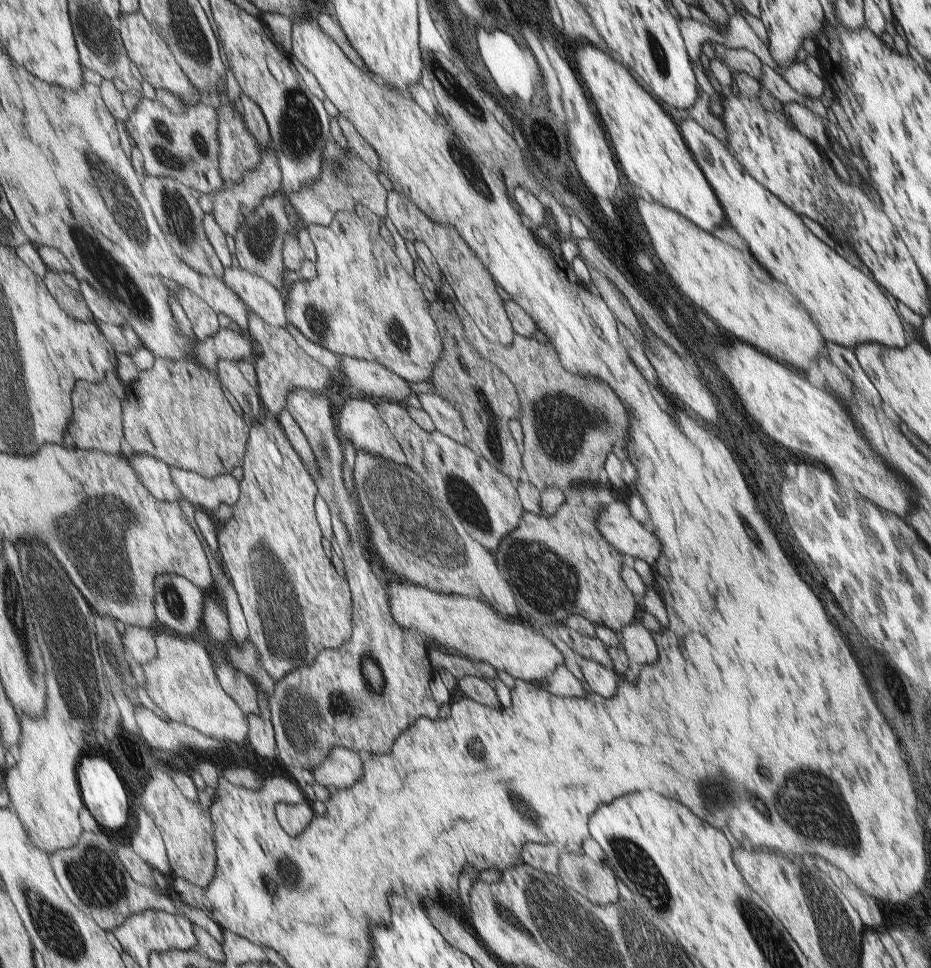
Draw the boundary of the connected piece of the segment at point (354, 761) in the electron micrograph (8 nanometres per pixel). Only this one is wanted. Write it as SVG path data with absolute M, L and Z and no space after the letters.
M338 746L327 762L317 772L316 780L331 793L352 787L364 775L365 767L360 752Z

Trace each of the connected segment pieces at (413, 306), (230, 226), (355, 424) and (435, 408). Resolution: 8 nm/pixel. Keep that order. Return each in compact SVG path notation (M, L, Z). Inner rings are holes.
M340 212L330 227L313 225L309 232L319 252L317 268L319 278L315 280L296 280L285 295L286 314L290 325L303 331L310 340L327 347L338 355L373 361L395 372L409 382L429 381L432 377L436 360L442 352L440 336L434 322L428 316L428 300L424 298L416 280L400 266L392 246L384 242L380 234L368 230L360 216L352 212ZM374 306L410 306L410 310L386 310Z
M275 148L266 150L262 155L262 164L256 170L250 170L246 174L246 180L240 184L234 184L232 190L220 189L212 196L213 212L212 216L223 230L224 234L229 234L232 238L237 229L244 226L245 218L259 208L267 197L276 195L283 188L283 172L276 154Z
M351 398L336 415L342 444L350 441L356 451L389 459L396 464L406 465L408 459L391 434L382 416L367 398Z
M435 393L419 394L422 408L432 419L436 430L462 445L469 444L471 434L465 428L460 412L454 404Z

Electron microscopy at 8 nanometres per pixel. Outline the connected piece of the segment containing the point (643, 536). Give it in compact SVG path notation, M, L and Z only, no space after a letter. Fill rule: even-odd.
M618 496L609 506L604 506L598 522L600 533L622 555L642 559L650 566L658 560L662 550L660 540L632 517L628 504Z

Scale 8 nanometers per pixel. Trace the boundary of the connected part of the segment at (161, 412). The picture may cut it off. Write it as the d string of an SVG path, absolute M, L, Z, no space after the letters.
M160 357L155 363L154 369L142 372L141 378L136 380L136 382L128 383L125 388L128 394L126 394L126 397L122 401L122 408L124 408L124 434L126 434L126 440L131 445L133 452L137 454L152 454L154 458L165 461L168 466L193 471L210 479L232 473L234 468L238 466L243 467L252 425L249 425L248 422L234 410L232 402L230 402L228 396L226 396L226 390L224 390L219 374L212 373L207 367L204 367L201 363L197 363L192 359L174 361Z

